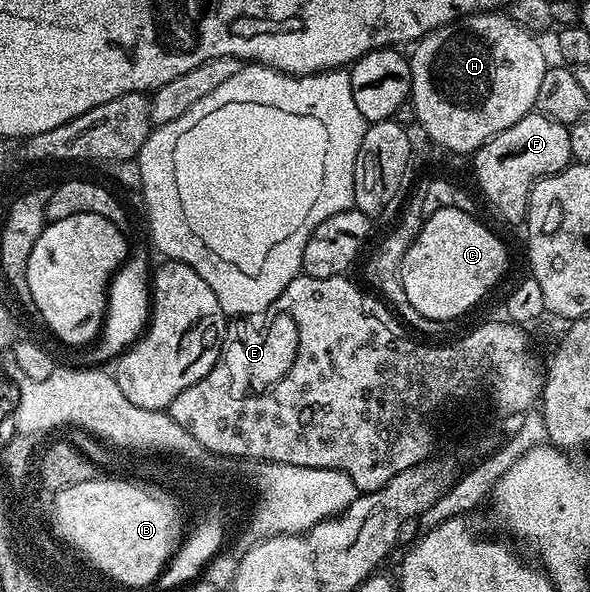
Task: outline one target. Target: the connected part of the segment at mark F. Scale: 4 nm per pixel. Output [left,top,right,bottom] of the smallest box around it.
[471,112,572,224]

